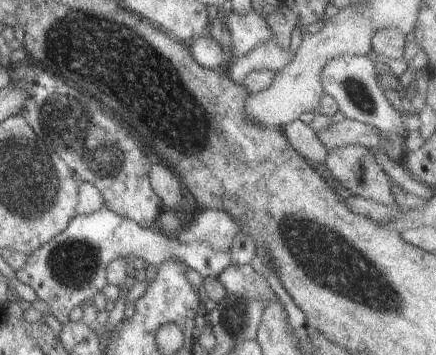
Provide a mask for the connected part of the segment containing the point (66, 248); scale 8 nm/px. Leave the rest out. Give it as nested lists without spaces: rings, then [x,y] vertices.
[[[102,207],[100,211],[88,215],[74,215],[72,221],[68,221],[68,225],[56,237],[52,237],[52,241],[46,241],[46,245],[26,257],[26,263],[16,271],[16,279],[24,285],[30,285],[36,297],[48,303],[50,315],[64,325],[70,321],[68,313],[72,307],[92,299],[96,291],[106,285],[106,265],[124,257],[142,259],[146,265],[152,263],[154,267],[160,267],[170,259],[182,261],[182,265],[194,269],[204,279],[218,277],[224,269],[230,267],[230,251],[214,251],[212,247],[200,243],[184,245],[160,229],[144,229],[136,221],[130,221],[128,217],[116,215],[114,211]]]

